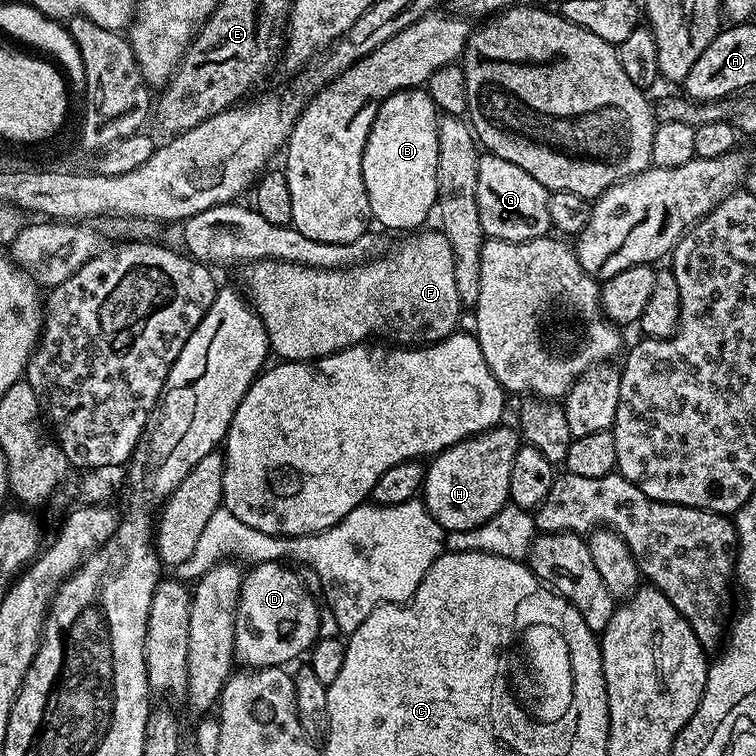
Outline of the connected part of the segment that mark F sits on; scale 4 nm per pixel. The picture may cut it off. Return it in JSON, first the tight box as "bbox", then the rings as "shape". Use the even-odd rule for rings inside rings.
{"bbox":[243,230,462,362],"shape":[[[416,230],[405,235],[404,240],[397,248],[389,247],[383,254],[365,264],[354,264],[350,268],[311,268],[305,264],[294,264],[291,260],[254,260],[243,265],[244,288],[243,295],[246,297],[256,315],[260,317],[262,326],[268,335],[268,346],[273,353],[276,352],[281,361],[284,362],[315,362],[321,360],[323,356],[329,356],[335,352],[340,352],[344,348],[352,348],[356,344],[363,344],[371,341],[371,336],[381,336],[381,341],[391,342],[396,346],[423,346],[425,344],[437,344],[439,340],[445,340],[457,331],[457,317],[462,311],[455,290],[454,278],[454,254],[451,252],[450,242],[444,237],[440,230],[435,232],[424,232],[428,230]]]}

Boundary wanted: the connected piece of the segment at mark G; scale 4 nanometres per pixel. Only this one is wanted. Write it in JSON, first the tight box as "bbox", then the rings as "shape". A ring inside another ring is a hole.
{"bbox":[477,154,552,242],"shape":[[[484,154],[479,159],[477,204],[485,237],[522,242],[549,235],[552,228],[549,191],[542,186],[542,182],[538,182],[538,178],[533,178],[531,174],[526,174],[526,170],[514,166],[514,162],[506,162],[506,158]]]}

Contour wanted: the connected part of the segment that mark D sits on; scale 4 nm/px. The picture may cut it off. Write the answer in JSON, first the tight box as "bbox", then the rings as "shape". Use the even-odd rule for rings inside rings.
{"bbox":[234,560,321,669],"shape":[[[261,560],[244,572],[244,581],[240,587],[240,601],[236,607],[236,625],[234,626],[234,650],[236,660],[245,669],[278,668],[288,666],[291,660],[307,653],[320,636],[319,614],[321,605],[317,597],[306,590],[297,573],[287,568],[287,563],[275,560]]]}

